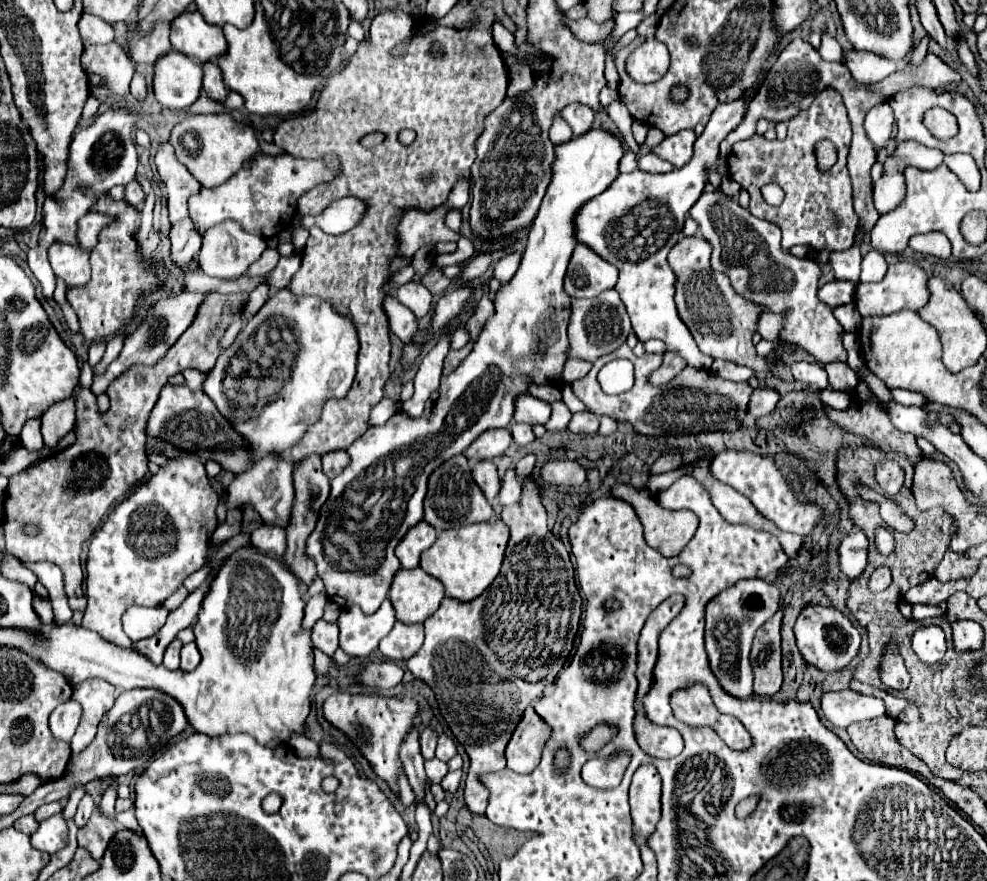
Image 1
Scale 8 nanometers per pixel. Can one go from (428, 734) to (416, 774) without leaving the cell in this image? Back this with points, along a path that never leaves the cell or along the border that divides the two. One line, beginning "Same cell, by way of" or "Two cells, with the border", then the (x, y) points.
Two cells, with the border (420, 731), (420, 750), (423, 754), (423, 757), (426, 760)

